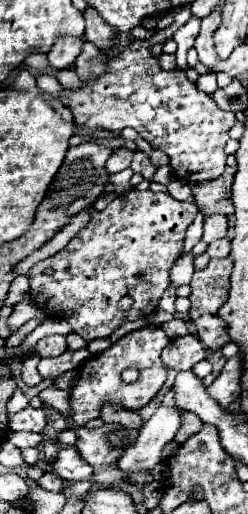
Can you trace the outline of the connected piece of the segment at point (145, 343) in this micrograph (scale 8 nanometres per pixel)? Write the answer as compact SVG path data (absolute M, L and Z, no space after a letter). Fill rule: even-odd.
M145 326L141 330L129 332L101 354L93 354L85 362L81 362L77 366L77 376L69 394L71 422L75 426L85 426L89 420L99 418L101 406L107 402L119 404L129 410L141 410L145 404L149 404L151 398L159 392L159 388L167 380L167 368L161 362L161 350L167 344L169 344L169 336L163 332L161 326ZM127 368L139 370L139 378L131 384L125 384L121 378L123 370Z

